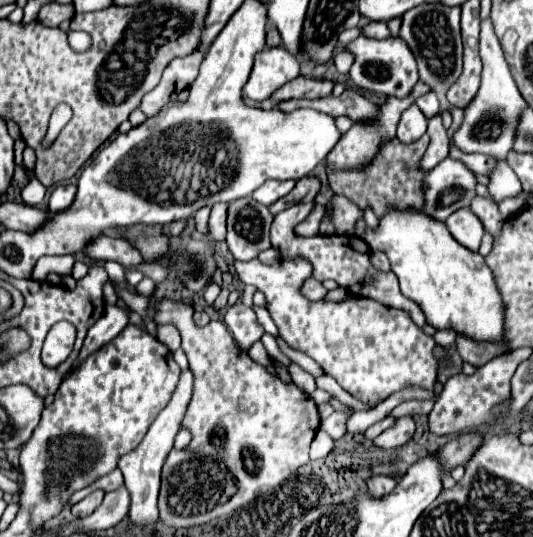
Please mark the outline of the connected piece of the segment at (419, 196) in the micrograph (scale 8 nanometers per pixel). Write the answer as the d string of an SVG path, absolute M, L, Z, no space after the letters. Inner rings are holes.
M424 134L420 140L412 144L402 144L396 138L384 152L380 152L380 160L364 172L364 176L356 176L356 172L344 172L344 176L328 176L330 188L334 194L342 194L348 200L352 200L358 208L372 206L376 216L382 216L388 208L388 204L394 204L396 208L424 208L424 176L426 172L420 170L420 160L424 156L424 150L428 146L428 136Z

